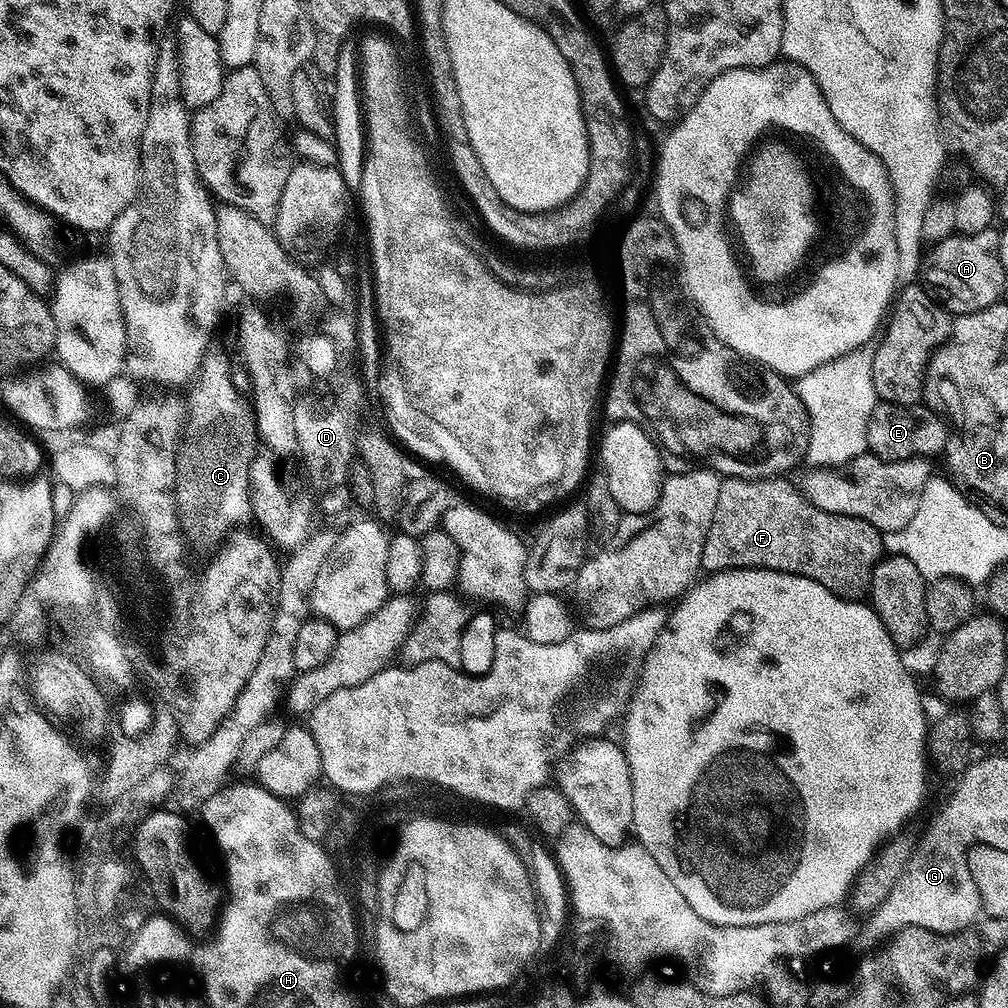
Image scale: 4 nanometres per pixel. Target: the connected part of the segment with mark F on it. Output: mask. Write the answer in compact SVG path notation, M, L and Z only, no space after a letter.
M788 478L721 479L718 506L706 542L701 569L711 574L727 568L765 568L810 578L846 600L863 597L872 583L874 566L885 555L880 529L862 518L818 510Z

